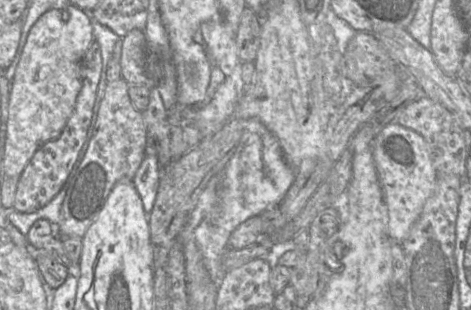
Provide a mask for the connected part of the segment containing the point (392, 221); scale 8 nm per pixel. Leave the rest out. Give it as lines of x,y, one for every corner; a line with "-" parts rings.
389,123
375,137
372,154
387,207
388,235
392,242
402,244
436,187
437,172
429,147
418,133
398,123

